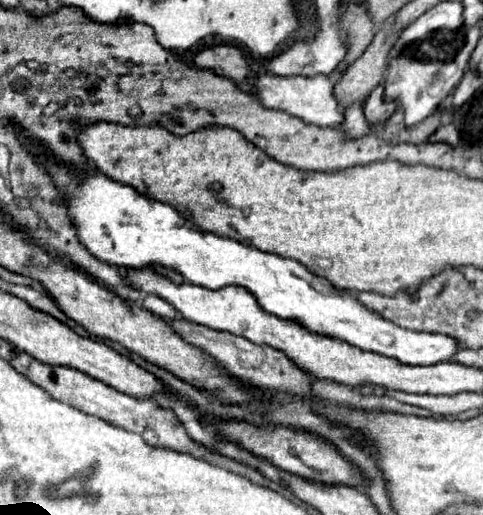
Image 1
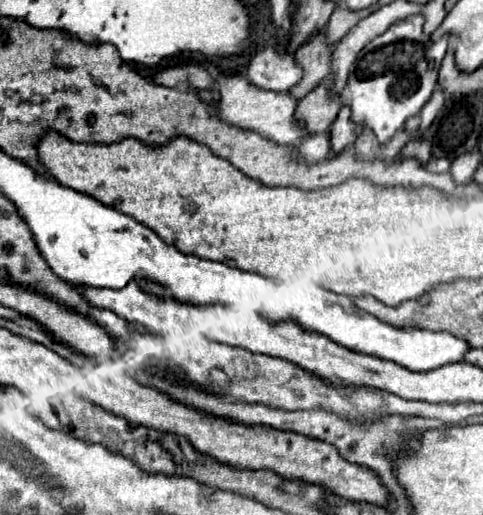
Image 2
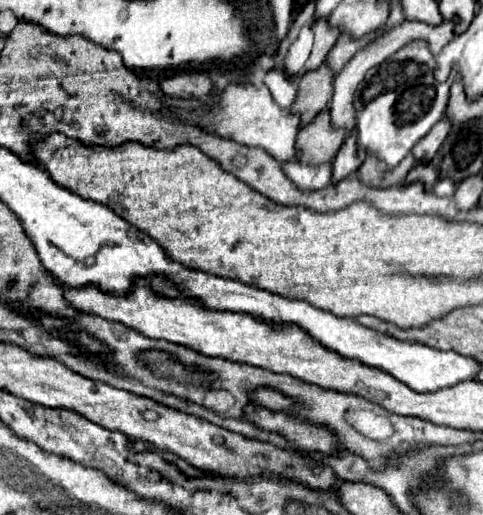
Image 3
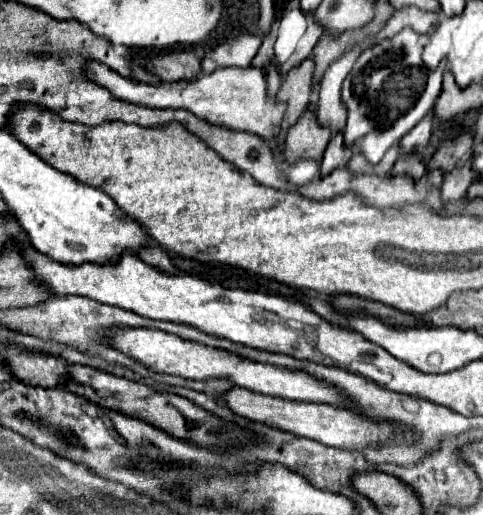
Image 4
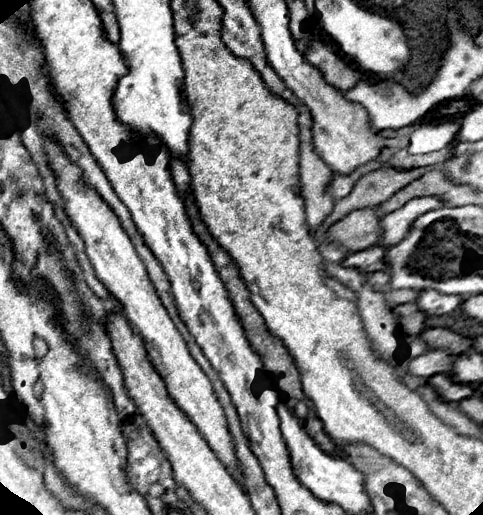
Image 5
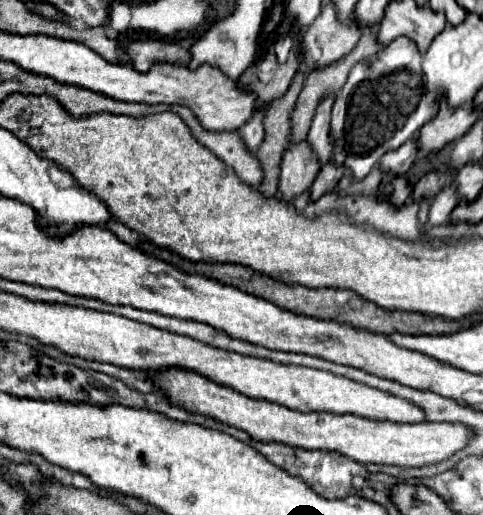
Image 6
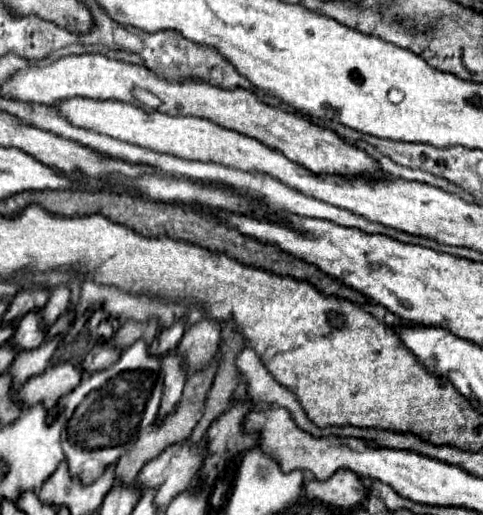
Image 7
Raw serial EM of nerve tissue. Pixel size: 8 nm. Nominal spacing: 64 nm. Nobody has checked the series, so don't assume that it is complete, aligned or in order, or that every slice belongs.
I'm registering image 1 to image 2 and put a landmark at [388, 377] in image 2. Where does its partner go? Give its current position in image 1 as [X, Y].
[393, 370]

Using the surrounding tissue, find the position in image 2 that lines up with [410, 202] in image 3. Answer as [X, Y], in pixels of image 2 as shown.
[400, 186]

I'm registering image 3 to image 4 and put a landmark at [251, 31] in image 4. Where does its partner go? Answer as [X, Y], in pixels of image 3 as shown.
[259, 47]

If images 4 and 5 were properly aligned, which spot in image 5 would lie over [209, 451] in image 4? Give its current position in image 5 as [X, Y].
[80, 368]

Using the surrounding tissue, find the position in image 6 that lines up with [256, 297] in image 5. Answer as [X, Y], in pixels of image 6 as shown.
[280, 274]

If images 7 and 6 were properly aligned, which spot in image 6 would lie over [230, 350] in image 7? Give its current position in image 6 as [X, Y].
[259, 182]

